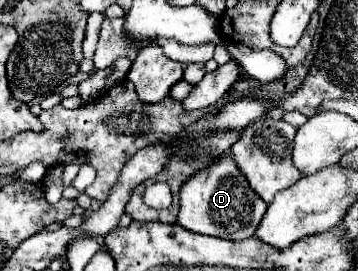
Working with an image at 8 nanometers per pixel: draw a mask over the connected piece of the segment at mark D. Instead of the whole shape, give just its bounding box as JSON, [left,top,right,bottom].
[178,156,268,240]

